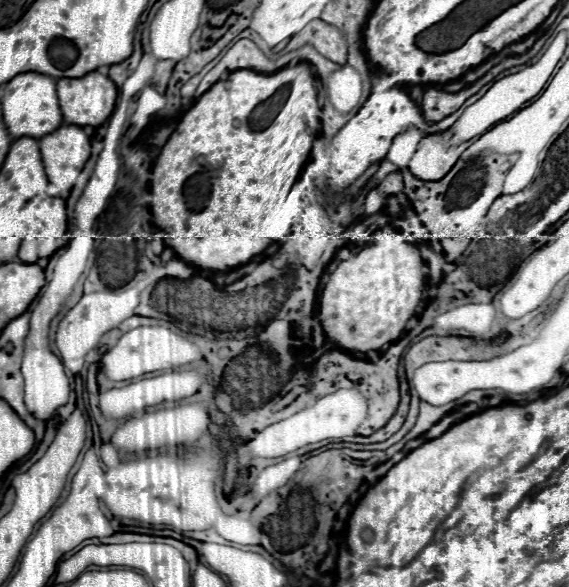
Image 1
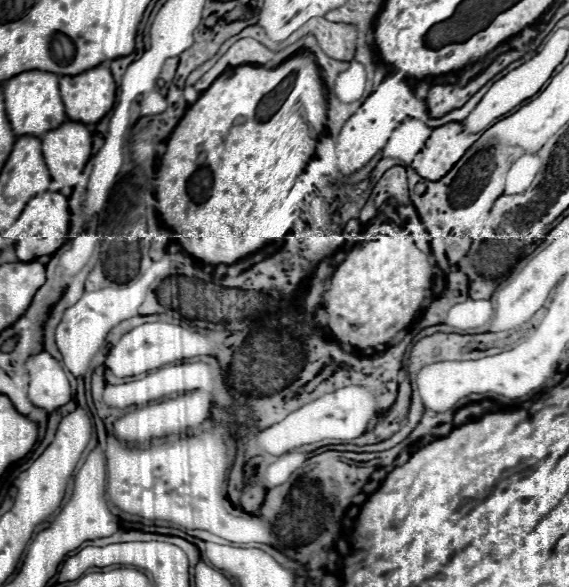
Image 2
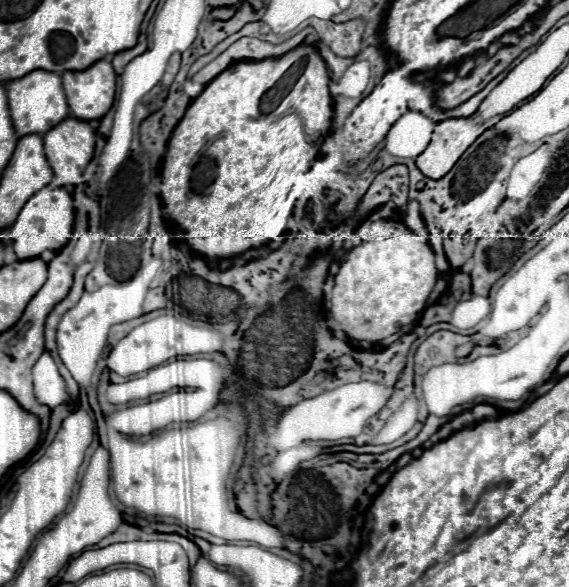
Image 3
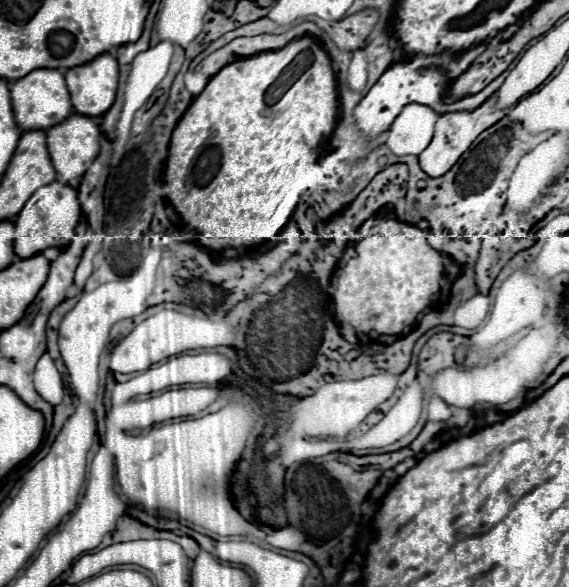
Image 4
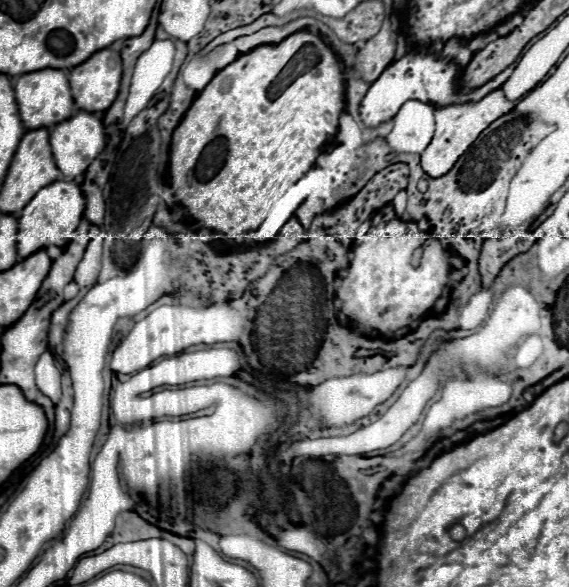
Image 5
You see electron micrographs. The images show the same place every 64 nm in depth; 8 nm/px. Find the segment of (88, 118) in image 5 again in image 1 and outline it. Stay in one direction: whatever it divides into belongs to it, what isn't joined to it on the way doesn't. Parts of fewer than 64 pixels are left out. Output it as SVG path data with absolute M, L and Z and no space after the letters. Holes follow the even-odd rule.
M60 126L56 132L38 140L42 164L48 176L48 190L66 198L90 158L90 138L80 126Z

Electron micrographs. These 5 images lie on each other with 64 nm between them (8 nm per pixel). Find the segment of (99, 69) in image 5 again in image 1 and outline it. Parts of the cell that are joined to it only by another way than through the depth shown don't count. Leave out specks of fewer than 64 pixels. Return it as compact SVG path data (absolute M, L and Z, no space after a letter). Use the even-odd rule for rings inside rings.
M90 72L82 78L60 78L56 82L56 92L58 92L58 104L60 104L60 110L62 110L62 118L64 118L64 124L72 122L74 126L102 126L112 110L114 110L114 102L116 102L116 94L118 94L118 88L116 84L106 76L106 72Z

